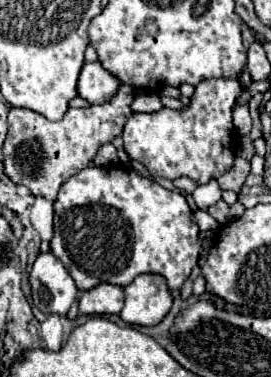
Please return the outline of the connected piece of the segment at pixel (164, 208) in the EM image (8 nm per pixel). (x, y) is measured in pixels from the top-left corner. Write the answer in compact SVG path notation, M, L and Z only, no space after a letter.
M89 166L67 182L63 182L59 196L53 204L53 238L51 252L63 262L65 270L75 280L75 286L85 292L97 284L115 284L125 288L139 274L161 274L169 290L179 290L189 278L199 258L199 228L195 216L183 194L165 190L163 186L137 176L125 166Z

